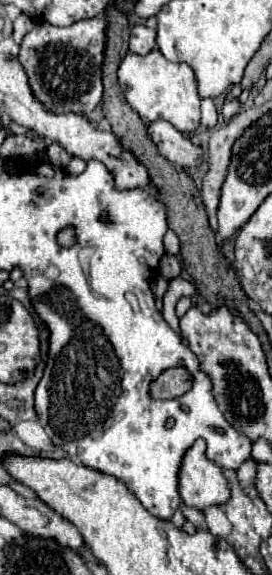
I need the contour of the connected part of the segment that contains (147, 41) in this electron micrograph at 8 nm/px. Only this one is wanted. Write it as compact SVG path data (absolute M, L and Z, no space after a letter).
M146 25L132 27L130 33L130 51L138 55L146 55L156 47L156 31Z

